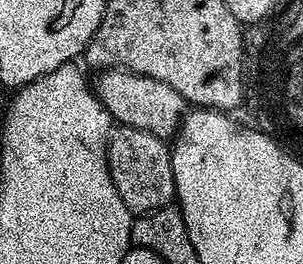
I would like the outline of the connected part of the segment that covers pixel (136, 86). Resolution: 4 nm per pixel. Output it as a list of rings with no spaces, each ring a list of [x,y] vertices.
[[[105,68],[95,78],[95,93],[101,104],[107,108],[114,123],[139,128],[139,132],[151,132],[157,138],[172,139],[180,130],[187,113],[184,94],[175,92],[171,84],[155,80],[151,76],[136,74],[124,68]]]

